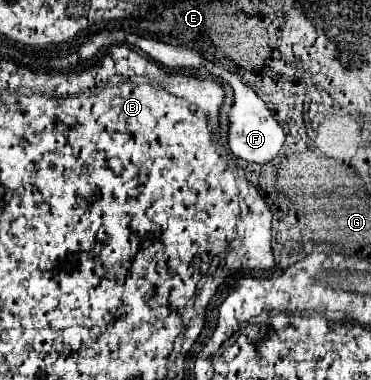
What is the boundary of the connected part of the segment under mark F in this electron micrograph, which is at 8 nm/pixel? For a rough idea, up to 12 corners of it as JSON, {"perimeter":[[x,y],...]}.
{"perimeter":[[235,74],[228,146],[266,164],[284,130],[266,102]]}

